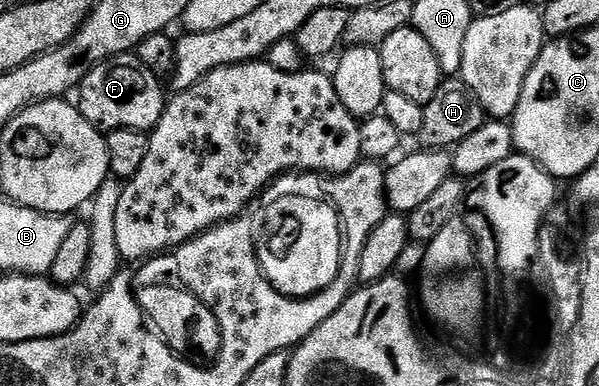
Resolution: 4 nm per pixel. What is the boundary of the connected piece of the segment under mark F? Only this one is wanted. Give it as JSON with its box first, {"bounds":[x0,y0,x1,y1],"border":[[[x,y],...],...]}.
{"bounds":[79,53,167,132],"border":[[[136,53],[116,54],[89,67],[81,79],[79,109],[92,126],[102,132],[131,128],[142,132],[152,131],[165,110],[167,93],[161,87],[162,79],[137,59]]]}

